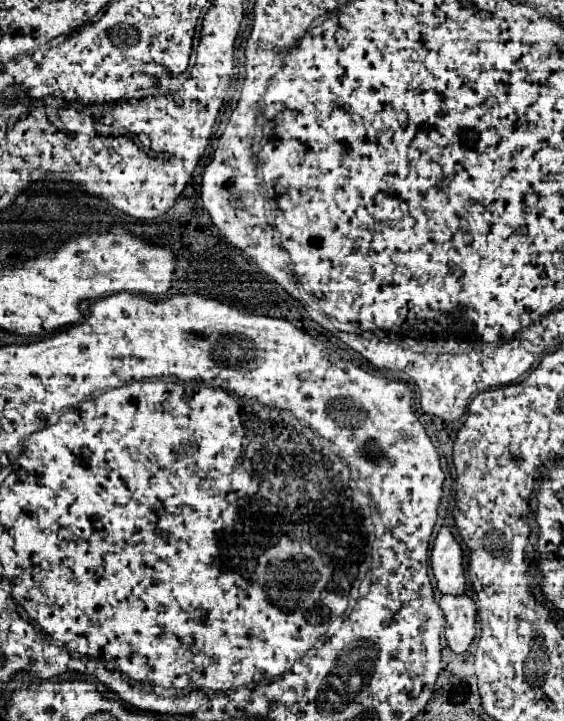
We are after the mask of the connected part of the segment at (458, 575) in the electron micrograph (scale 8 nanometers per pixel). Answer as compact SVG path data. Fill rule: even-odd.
M443 526L435 538L431 550L431 568L437 580L437 590L441 594L459 596L465 592L463 552L449 526Z

